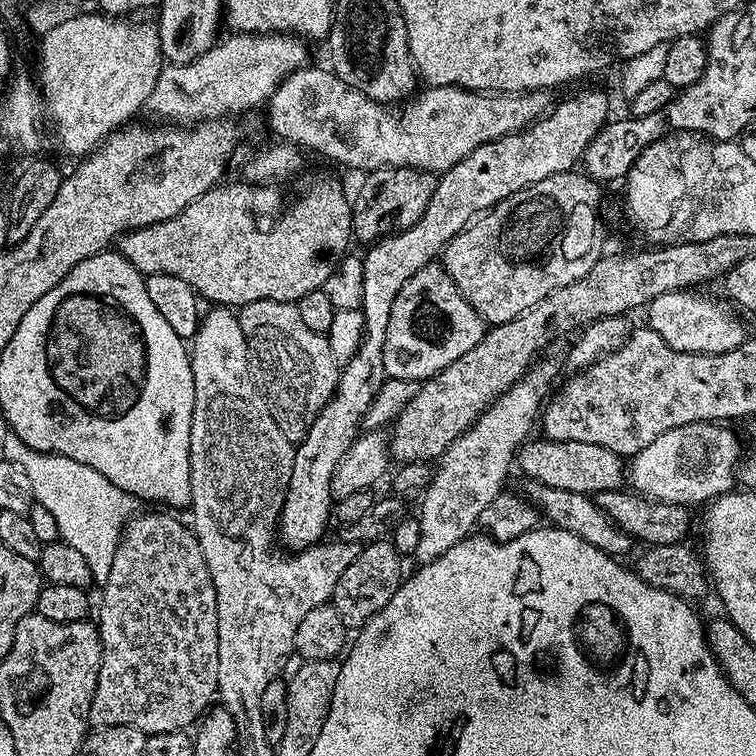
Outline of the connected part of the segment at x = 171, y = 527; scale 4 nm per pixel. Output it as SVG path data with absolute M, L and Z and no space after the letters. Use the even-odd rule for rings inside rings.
M141 511L129 520L120 535L114 566L102 585L100 604L98 600L102 662L88 715L93 729L134 726L146 734L182 732L191 729L218 696L218 610L214 582L210 582L210 570L206 570L206 558L202 558L202 546L195 532L185 521L183 524L175 520L171 511L160 511L164 512Z

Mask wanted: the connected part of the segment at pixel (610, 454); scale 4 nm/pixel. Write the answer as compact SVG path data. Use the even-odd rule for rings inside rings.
M539 439L525 443L518 452L518 468L525 472L523 475L527 479L554 486L558 490L574 490L589 494L615 492L625 487L626 460L625 457L614 454L614 450L606 450L606 446L594 446L590 442Z

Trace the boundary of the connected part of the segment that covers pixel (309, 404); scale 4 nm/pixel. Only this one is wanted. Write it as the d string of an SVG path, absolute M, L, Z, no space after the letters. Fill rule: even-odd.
M277 300L250 302L239 309L238 315L242 334L246 334L248 358L256 387L264 395L274 422L278 422L278 430L282 430L282 434L286 434L288 440L299 442L303 440L312 423L336 393L342 366L330 350L327 335L309 330L303 324L302 314L298 314L298 306L295 302L278 302Z

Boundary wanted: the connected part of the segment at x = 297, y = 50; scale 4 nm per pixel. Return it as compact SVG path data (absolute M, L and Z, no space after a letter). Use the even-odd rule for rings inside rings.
M269 32L232 34L229 37L229 40L221 39L213 44L209 52L194 62L161 67L154 94L150 94L146 105L147 111L161 116L164 119L161 121L175 122L180 126L228 118L236 114L232 112L246 112L259 104L261 107L286 77L309 63L309 45L299 36Z

